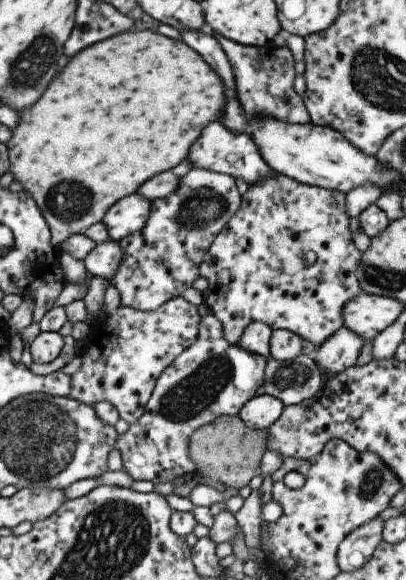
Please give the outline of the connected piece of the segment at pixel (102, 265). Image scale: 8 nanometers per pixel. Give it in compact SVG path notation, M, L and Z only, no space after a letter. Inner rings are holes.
M104 241L94 248L82 259L86 271L94 277L102 277L110 281L114 277L122 261L122 249L119 241Z

